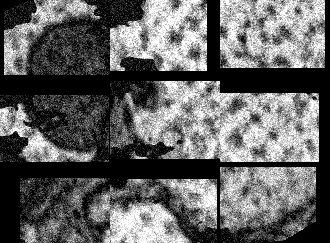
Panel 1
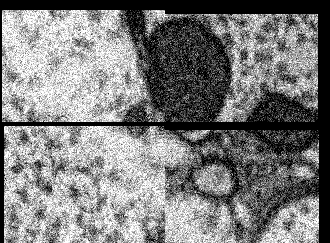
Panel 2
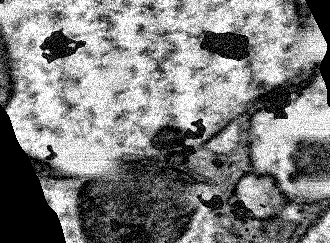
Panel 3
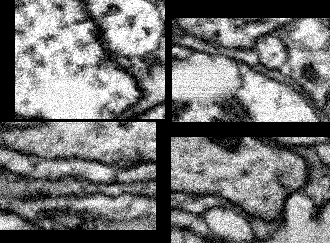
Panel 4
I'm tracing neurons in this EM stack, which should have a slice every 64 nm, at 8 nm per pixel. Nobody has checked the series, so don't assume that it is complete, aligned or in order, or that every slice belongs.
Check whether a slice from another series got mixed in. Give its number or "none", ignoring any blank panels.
4

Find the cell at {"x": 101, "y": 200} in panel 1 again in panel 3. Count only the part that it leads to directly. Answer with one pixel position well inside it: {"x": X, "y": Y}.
{"x": 261, "y": 197}

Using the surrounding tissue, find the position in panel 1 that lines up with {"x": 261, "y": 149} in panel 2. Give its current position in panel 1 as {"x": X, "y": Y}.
{"x": 56, "y": 203}

